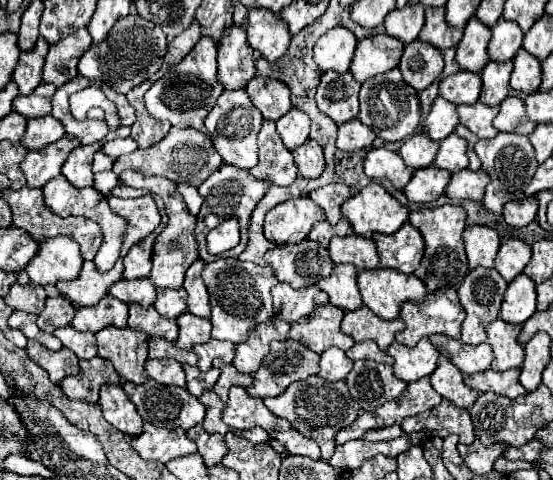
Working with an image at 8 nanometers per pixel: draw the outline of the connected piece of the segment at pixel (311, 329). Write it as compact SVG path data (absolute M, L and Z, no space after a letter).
M326 304L326 306L318 308L318 312L312 320L294 322L290 328L290 338L298 340L300 344L306 344L306 348L310 348L316 354L322 354L330 346L348 350L354 346L354 338L346 336L340 330L342 316L344 316L344 312L340 308Z

